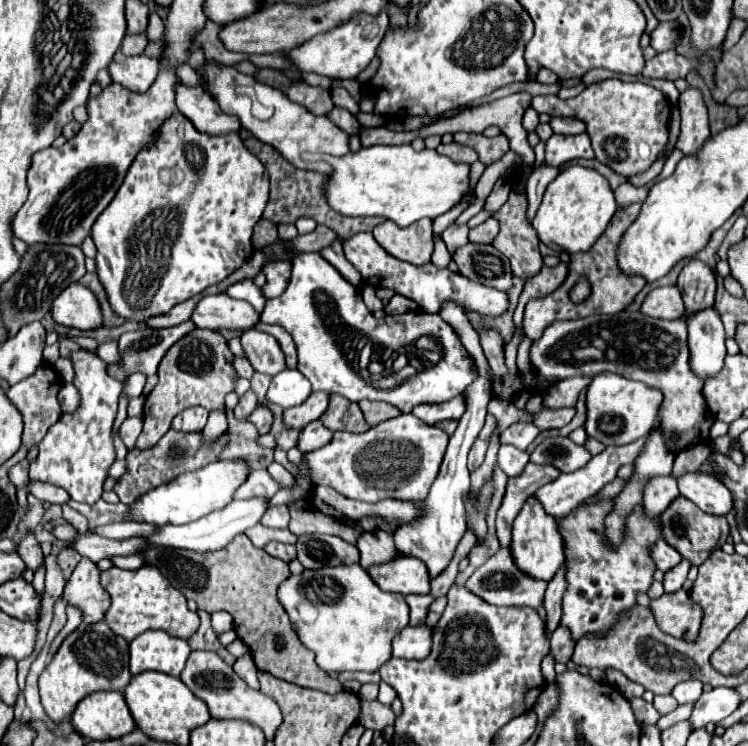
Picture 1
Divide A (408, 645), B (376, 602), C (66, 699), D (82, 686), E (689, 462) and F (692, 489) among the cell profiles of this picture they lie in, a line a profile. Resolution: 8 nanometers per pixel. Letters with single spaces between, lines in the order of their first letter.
A
B
C D
E
F

